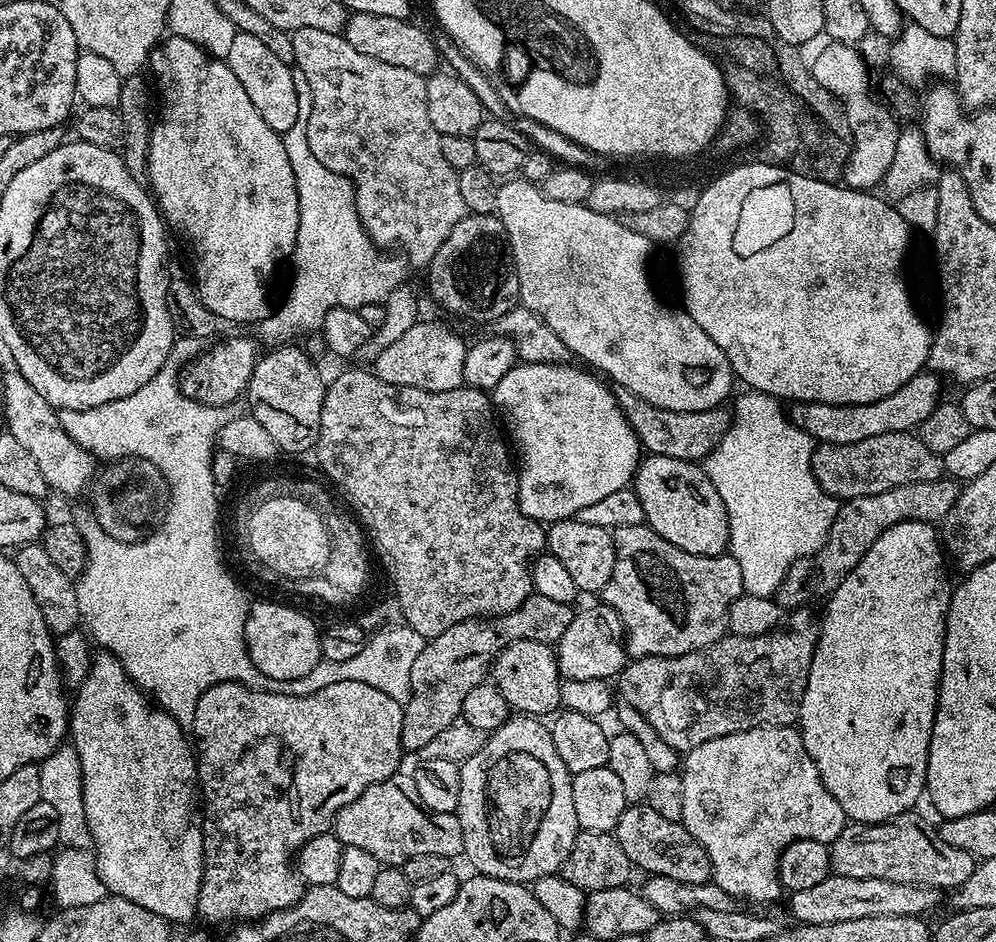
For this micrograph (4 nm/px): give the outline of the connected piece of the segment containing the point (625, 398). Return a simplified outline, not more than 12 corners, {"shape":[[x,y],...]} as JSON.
{"shape":[[620,388],[641,449],[703,461],[730,423],[727,407],[675,412]]}

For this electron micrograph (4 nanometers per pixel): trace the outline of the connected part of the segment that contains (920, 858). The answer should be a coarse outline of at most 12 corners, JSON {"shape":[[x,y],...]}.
{"shape":[[924,820],[845,823],[835,875],[955,890],[975,856]]}

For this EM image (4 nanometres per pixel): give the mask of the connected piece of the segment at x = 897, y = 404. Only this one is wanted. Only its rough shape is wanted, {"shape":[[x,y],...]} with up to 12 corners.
{"shape":[[919,372],[865,404],[797,403],[790,419],[820,444],[912,432],[941,381]]}

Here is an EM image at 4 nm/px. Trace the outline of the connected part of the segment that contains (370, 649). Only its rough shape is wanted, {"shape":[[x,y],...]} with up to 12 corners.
{"shape":[[408,625],[373,633],[353,658],[321,659],[268,693],[304,697],[365,682],[399,704],[425,639]]}

